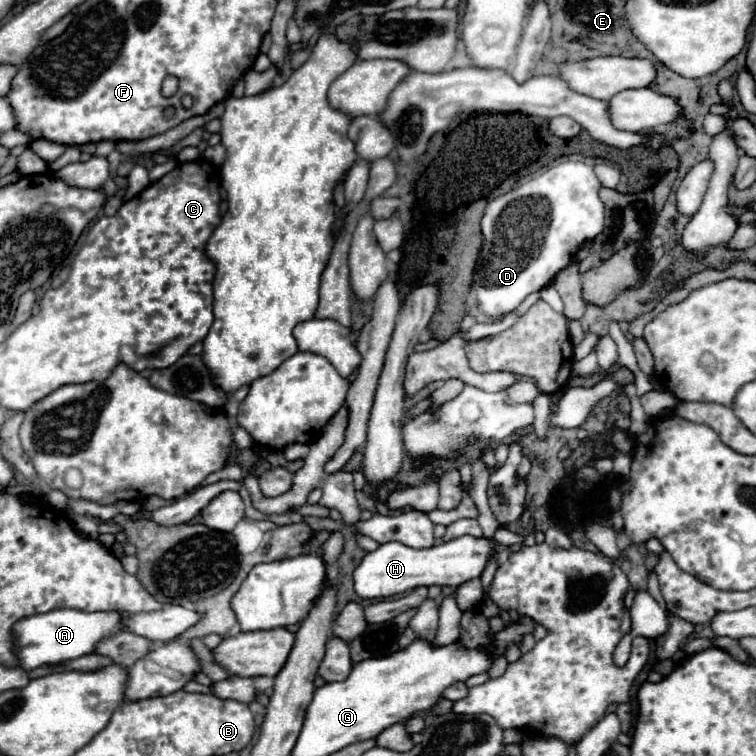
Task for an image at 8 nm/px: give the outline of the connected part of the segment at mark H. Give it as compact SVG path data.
M462 536L450 542L442 542L426 550L416 550L400 542L386 542L380 544L376 550L364 554L360 564L354 568L352 572L354 592L364 600L376 600L376 598L396 596L418 586L436 584L436 586L458 588L460 584L472 578L480 578L490 552L494 552L492 540L472 538L472 536Z

